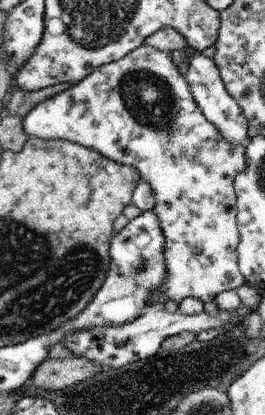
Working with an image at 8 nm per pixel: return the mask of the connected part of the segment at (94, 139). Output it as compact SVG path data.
M143 44L139 48L129 52L129 54L124 56L121 60L101 65L76 85L53 95L51 98L40 102L35 108L32 108L31 112L28 112L24 116L23 128L28 136L35 136L35 138L45 139L46 141L50 141L51 139L71 141L85 148L93 149L120 165L135 167L140 172L141 179L150 184L156 201L152 211L155 212L160 220L165 239L164 263L166 264L166 284L162 286L162 291L154 292L154 300L157 303L163 305L168 300L180 303L184 298L193 297L201 300L201 302L205 304L206 302L211 302L219 293L236 289L238 286L245 284L243 275L238 267L237 249L240 234L236 219L238 213L236 207L236 192L233 186L235 176L237 176L239 172L243 172L246 165L245 145L234 145L230 140L224 139L223 135L219 134L219 131L213 126L213 123L209 122L205 116L203 116L203 113L199 110L198 104L191 94L186 78L180 73L180 70L166 52L161 52L156 48L148 47Z

